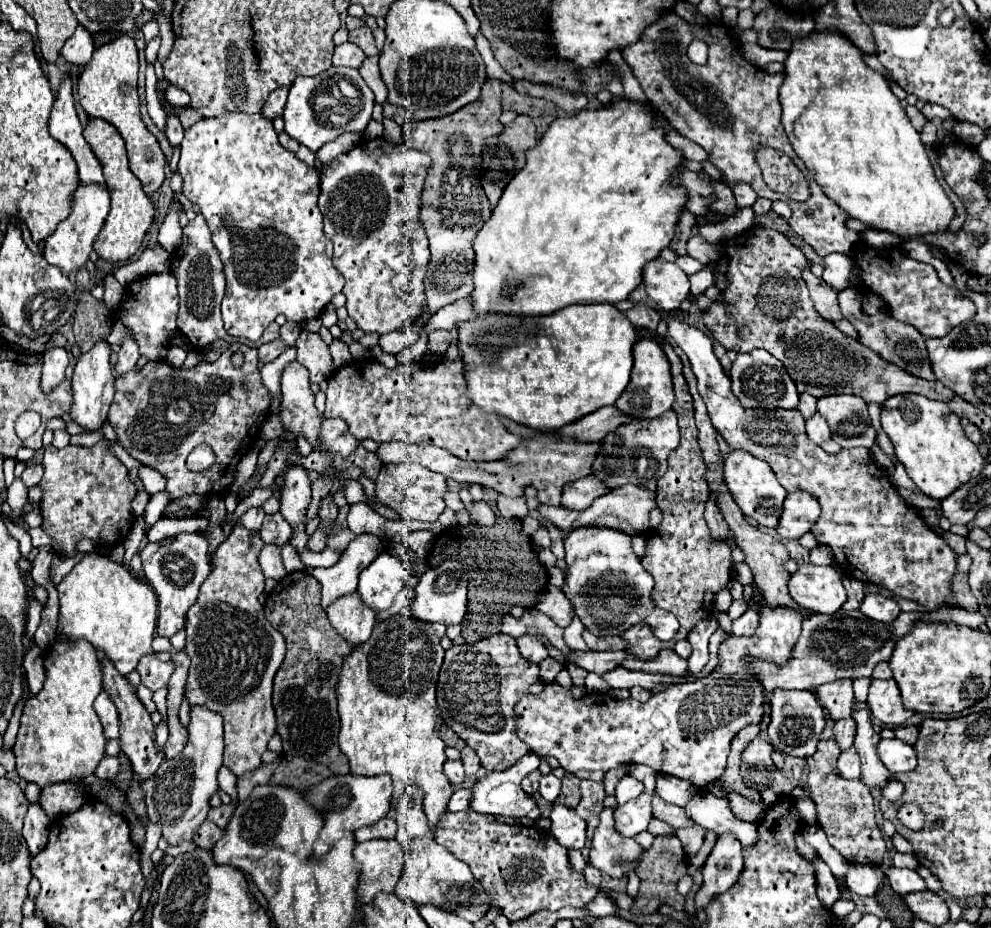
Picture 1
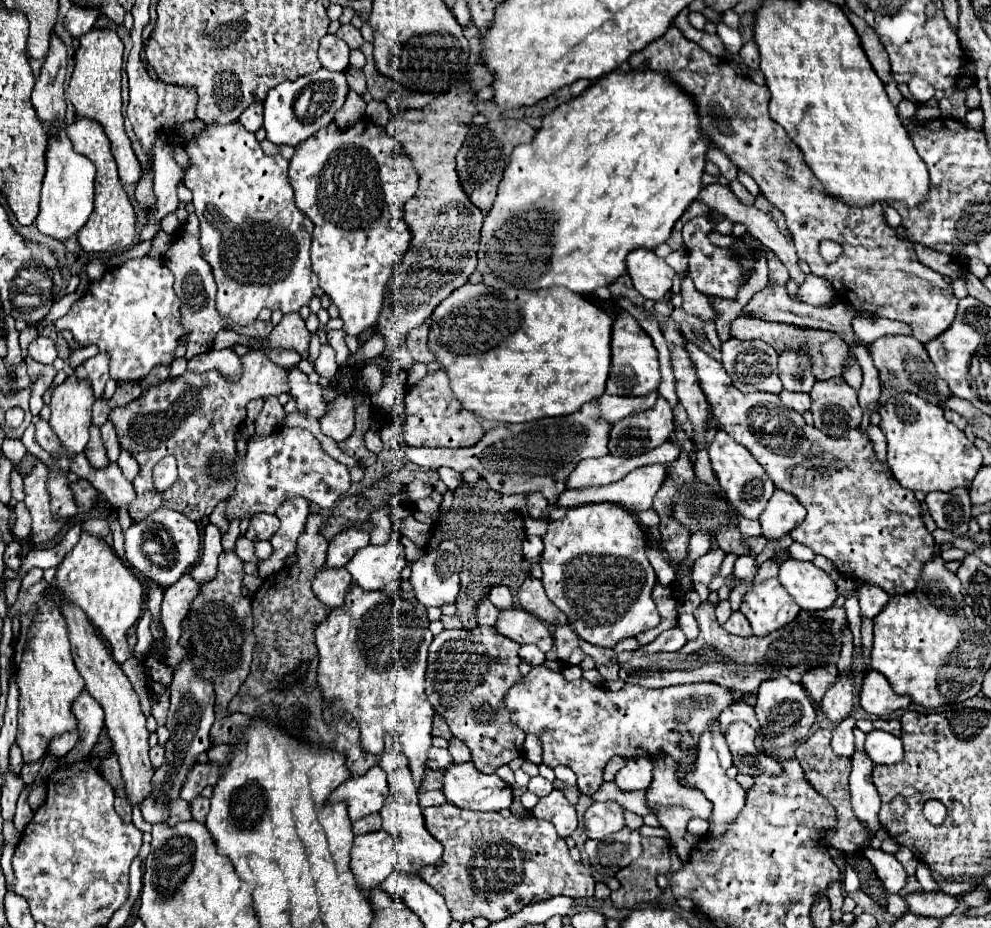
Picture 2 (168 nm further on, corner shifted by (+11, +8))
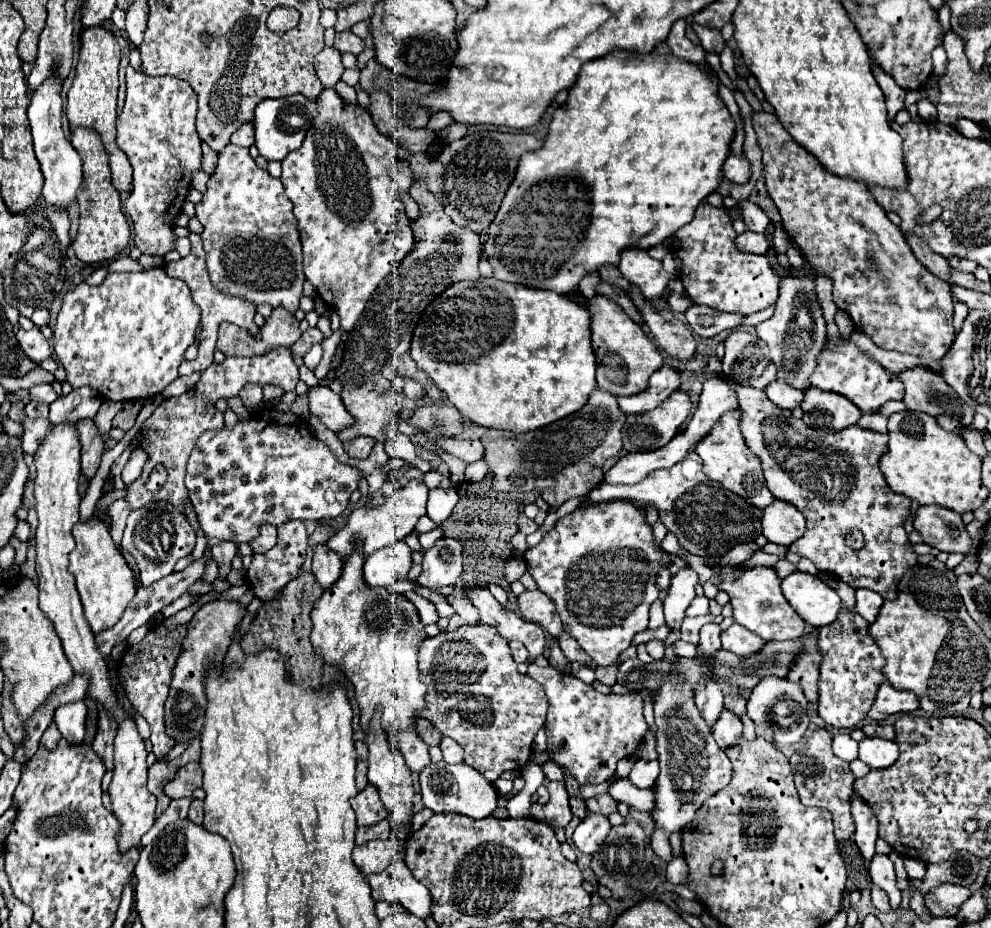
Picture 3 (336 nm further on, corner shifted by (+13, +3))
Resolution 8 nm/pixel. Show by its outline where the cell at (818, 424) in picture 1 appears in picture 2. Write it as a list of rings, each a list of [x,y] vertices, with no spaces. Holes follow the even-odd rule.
[[[783,390],[783,392],[779,394],[779,398],[783,400],[785,406],[793,408],[793,410],[799,412],[799,414],[805,414],[805,412],[811,408],[811,398],[809,398],[809,394],[795,394],[795,392]]]

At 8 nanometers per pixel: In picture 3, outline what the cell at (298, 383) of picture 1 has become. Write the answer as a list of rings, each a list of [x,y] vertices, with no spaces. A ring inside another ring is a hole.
[[[317,385],[309,391],[309,409],[315,417],[321,419],[325,427],[329,427],[335,433],[355,425],[355,419],[341,403],[341,397],[325,385]]]

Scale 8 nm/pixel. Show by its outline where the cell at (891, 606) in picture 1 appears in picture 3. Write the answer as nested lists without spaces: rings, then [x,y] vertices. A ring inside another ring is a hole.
[[[857,589],[855,593],[857,593],[857,603],[855,603],[857,613],[863,619],[867,619],[869,623],[873,623],[877,619],[877,613],[879,613],[881,605],[883,605],[883,599],[871,589]]]

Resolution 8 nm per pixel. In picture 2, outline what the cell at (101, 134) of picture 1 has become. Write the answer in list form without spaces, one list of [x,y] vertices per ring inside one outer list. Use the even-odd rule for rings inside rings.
[[[77,118],[71,126],[67,126],[67,136],[73,142],[75,152],[87,156],[95,168],[97,168],[97,176],[95,176],[95,210],[89,216],[87,224],[79,230],[77,240],[81,244],[81,248],[89,254],[119,254],[131,248],[133,240],[135,240],[135,212],[133,206],[129,202],[127,192],[123,190],[123,184],[119,180],[117,174],[117,164],[115,158],[111,154],[111,144],[109,138],[103,132],[103,126],[91,118]]]

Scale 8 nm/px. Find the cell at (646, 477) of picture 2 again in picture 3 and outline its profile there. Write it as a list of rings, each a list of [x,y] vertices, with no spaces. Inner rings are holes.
[[[695,451],[687,453],[673,467],[651,471],[639,483],[611,485],[611,483],[603,481],[599,487],[595,487],[585,497],[585,501],[589,501],[589,503],[615,501],[615,499],[633,501],[639,507],[645,507],[649,503],[655,505],[661,515],[667,515],[667,517],[663,517],[663,521],[665,521],[667,529],[677,535],[679,545],[683,549],[687,549],[689,553],[701,555],[707,559],[723,557],[735,545],[755,541],[761,535],[763,509],[747,503],[739,495],[735,495],[735,493],[719,487],[719,483],[707,479],[707,475],[701,471],[701,459]]]

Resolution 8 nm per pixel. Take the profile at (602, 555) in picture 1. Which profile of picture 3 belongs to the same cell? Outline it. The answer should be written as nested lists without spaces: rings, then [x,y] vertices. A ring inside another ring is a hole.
[[[631,501],[589,503],[565,517],[561,517],[541,543],[525,551],[525,565],[531,577],[545,595],[549,595],[565,625],[565,631],[577,639],[583,651],[599,665],[611,665],[631,645],[635,633],[645,631],[649,623],[649,607],[659,597],[657,567],[667,567],[671,555],[655,545],[653,527],[645,519],[645,511]]]

